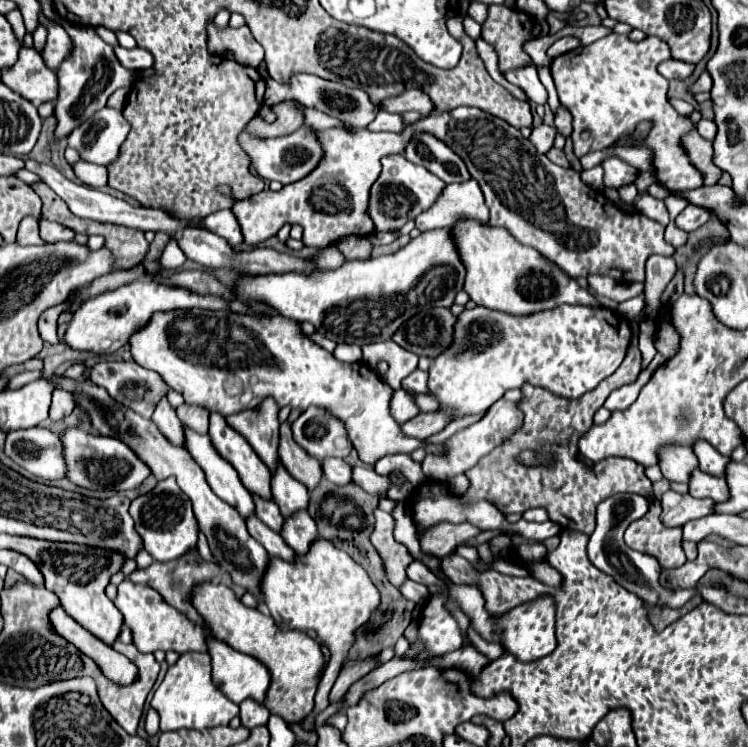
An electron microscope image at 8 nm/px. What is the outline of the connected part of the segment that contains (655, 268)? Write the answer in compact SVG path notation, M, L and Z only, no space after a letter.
M652 255L646 261L646 283L644 283L644 293L646 293L646 309L648 309L648 319L652 319L654 311L660 309L660 295L666 289L666 285L672 281L676 273L676 261L674 257L662 257L662 255Z

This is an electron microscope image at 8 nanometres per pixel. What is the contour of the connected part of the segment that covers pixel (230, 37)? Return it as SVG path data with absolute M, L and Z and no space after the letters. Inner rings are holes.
M208 25L208 51L210 55L220 55L220 51L234 51L236 53L236 61L243 66L257 68L260 61L264 59L264 47L254 39L254 35L250 33L250 29L246 25L234 29L234 27L224 27L218 29L216 25Z

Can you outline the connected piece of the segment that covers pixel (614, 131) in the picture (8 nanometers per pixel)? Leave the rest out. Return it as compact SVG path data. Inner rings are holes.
M610 33L588 47L552 59L550 71L560 103L566 105L574 117L572 141L576 157L610 147L622 135L632 133L640 121L654 121L656 127L642 145L654 149L656 177L670 191L686 191L700 187L702 175L688 161L688 155L680 145L680 137L694 125L690 119L678 115L668 103L668 81L656 71L666 59L670 59L670 49L658 37L630 41L626 35Z

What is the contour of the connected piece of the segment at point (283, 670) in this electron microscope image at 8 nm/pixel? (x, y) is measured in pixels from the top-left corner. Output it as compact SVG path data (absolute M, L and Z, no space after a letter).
M218 581L196 585L192 589L192 605L214 639L224 641L240 653L252 655L268 667L272 683L264 705L270 709L270 713L280 715L288 723L300 723L312 713L320 671L324 667L324 655L316 639L308 637L306 631L282 631L270 615L242 605L234 591Z

